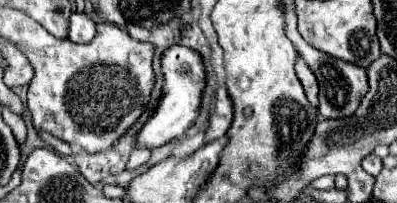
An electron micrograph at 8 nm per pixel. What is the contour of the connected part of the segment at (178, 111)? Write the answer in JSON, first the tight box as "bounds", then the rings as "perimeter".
{"bounds":[138,45,206,149],"perimeter":[[[172,45],[162,55],[162,73],[164,73],[164,87],[162,87],[162,99],[158,103],[156,113],[146,121],[138,135],[138,147],[156,149],[162,147],[186,133],[194,125],[200,113],[202,93],[206,89],[206,67],[202,57],[182,45]]]}

